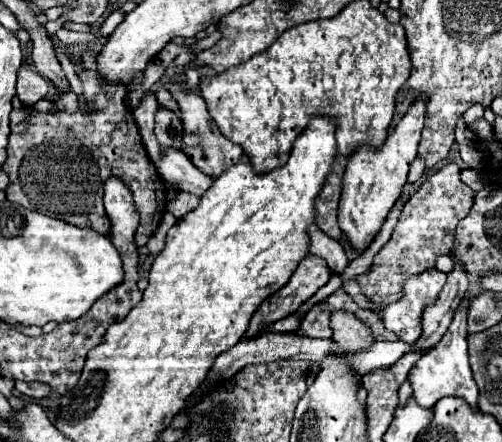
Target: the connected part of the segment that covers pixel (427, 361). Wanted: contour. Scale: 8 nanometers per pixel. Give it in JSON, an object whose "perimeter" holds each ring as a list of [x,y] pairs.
{"perimeter":[[[463,299],[455,311],[455,317],[445,333],[445,337],[427,353],[423,355],[413,369],[409,371],[409,381],[413,387],[413,397],[421,407],[433,407],[443,397],[463,397],[471,409],[477,409],[479,389],[473,381],[471,367],[469,367],[469,355],[467,355],[467,301]]]}

